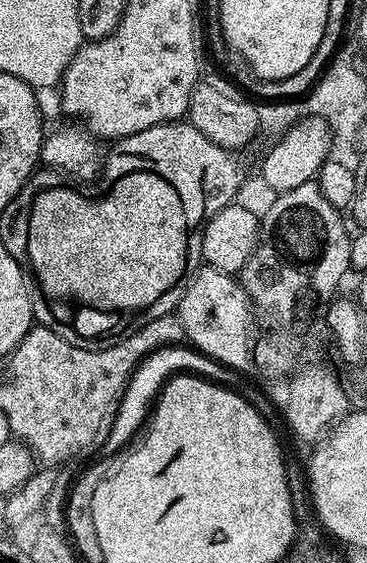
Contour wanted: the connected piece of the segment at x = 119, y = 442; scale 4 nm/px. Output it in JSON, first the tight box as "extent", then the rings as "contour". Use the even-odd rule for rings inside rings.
{"extent":[103,346,240,457],"contour":[[[166,346],[149,353],[138,364],[136,371],[133,372],[128,382],[128,388],[124,391],[124,396],[121,399],[119,410],[116,412],[115,422],[112,423],[109,437],[103,441],[103,449],[105,448],[107,455],[115,455],[114,457],[116,457],[130,443],[129,440],[133,440],[138,435],[138,429],[144,427],[156,403],[156,398],[165,384],[169,382],[171,377],[185,373],[199,375],[212,383],[219,383],[229,388],[237,386],[236,383],[240,376],[240,373],[236,369],[228,368],[217,360],[213,360],[189,346]],[[119,422],[137,422],[138,429],[125,428],[125,430],[117,430]]]}

